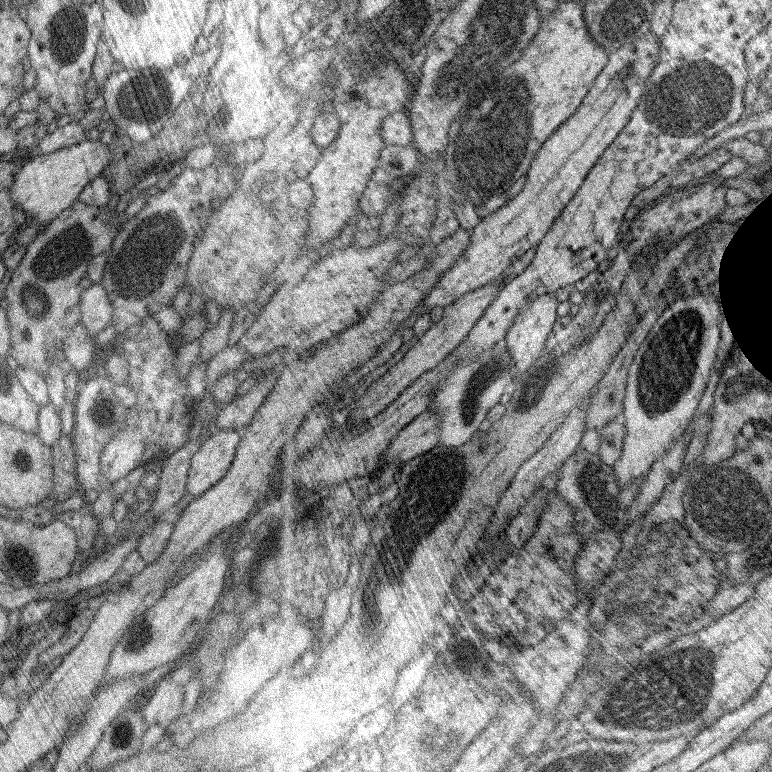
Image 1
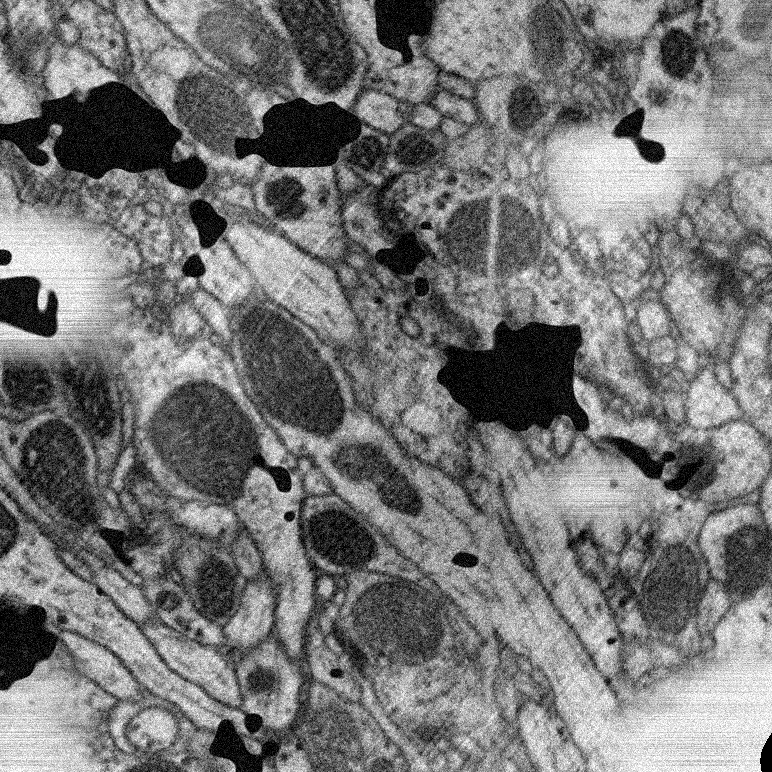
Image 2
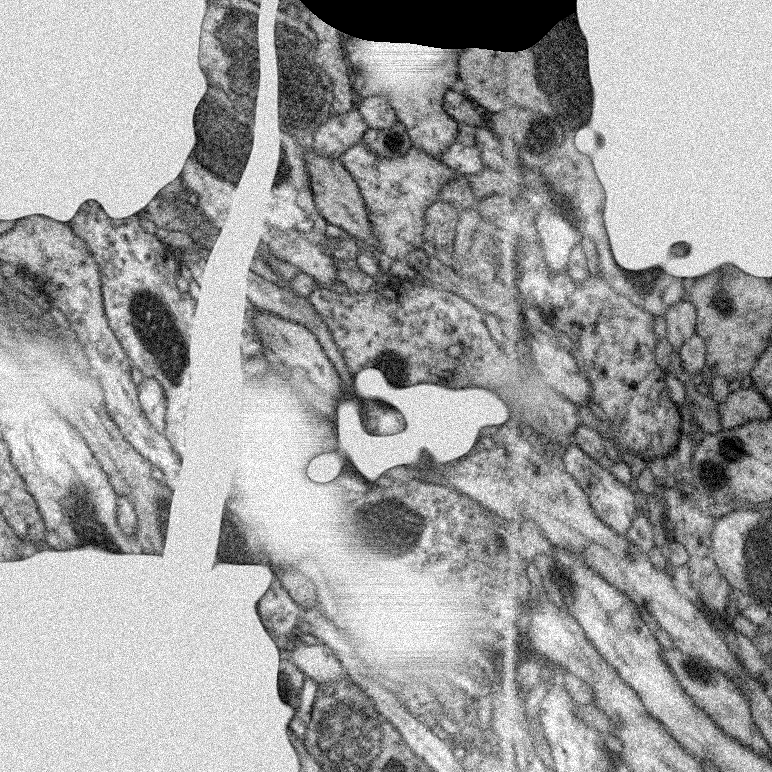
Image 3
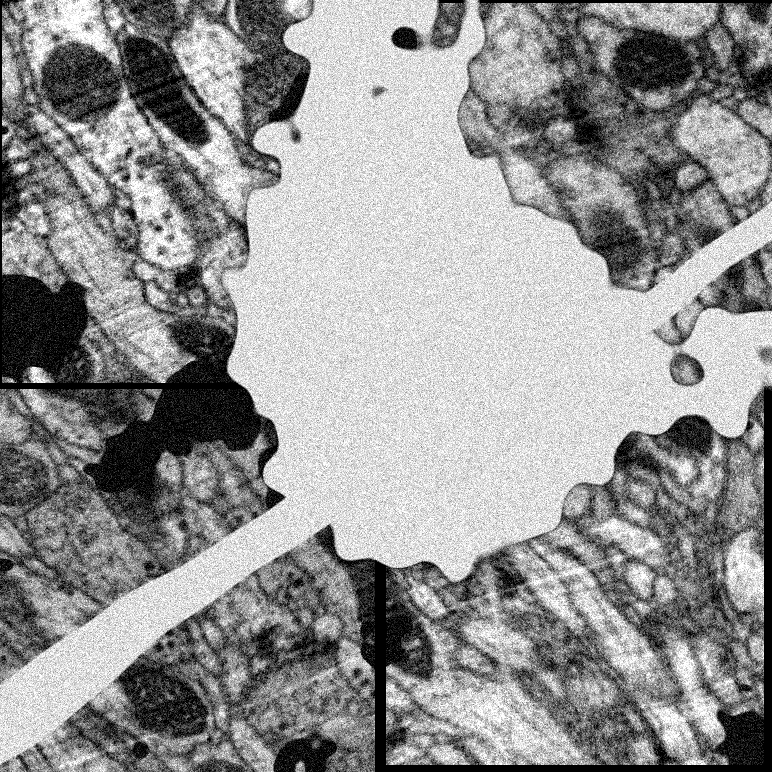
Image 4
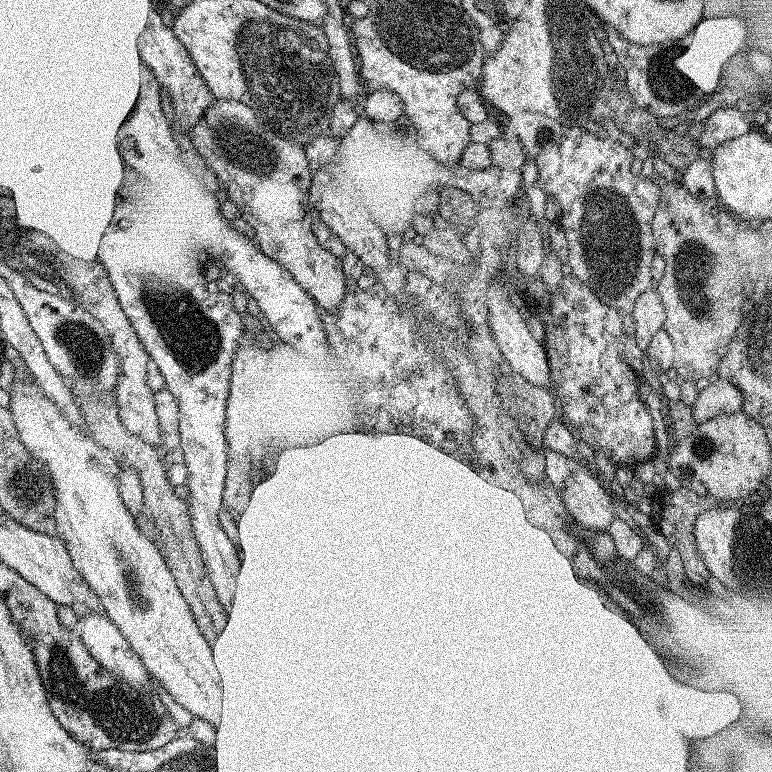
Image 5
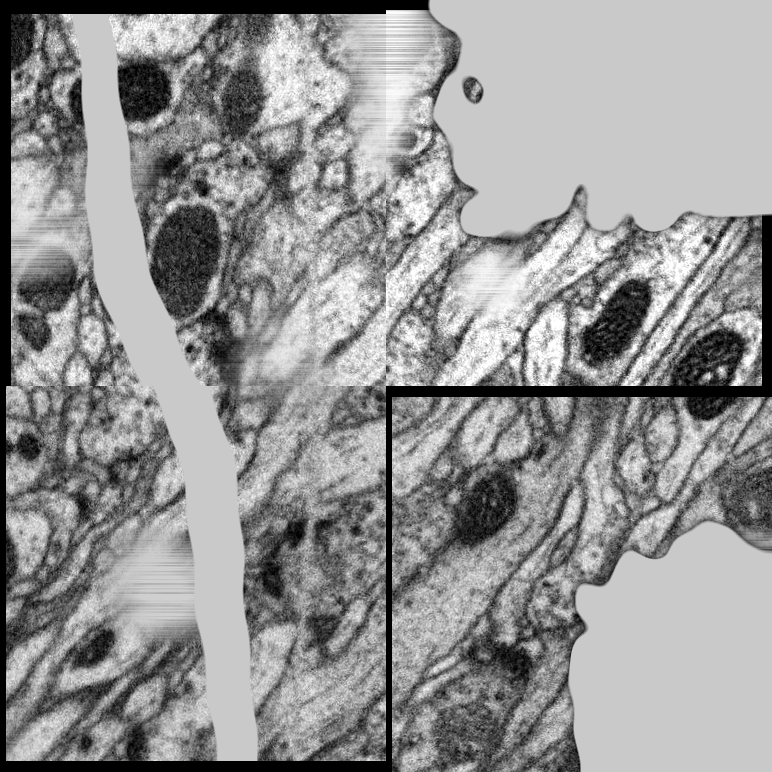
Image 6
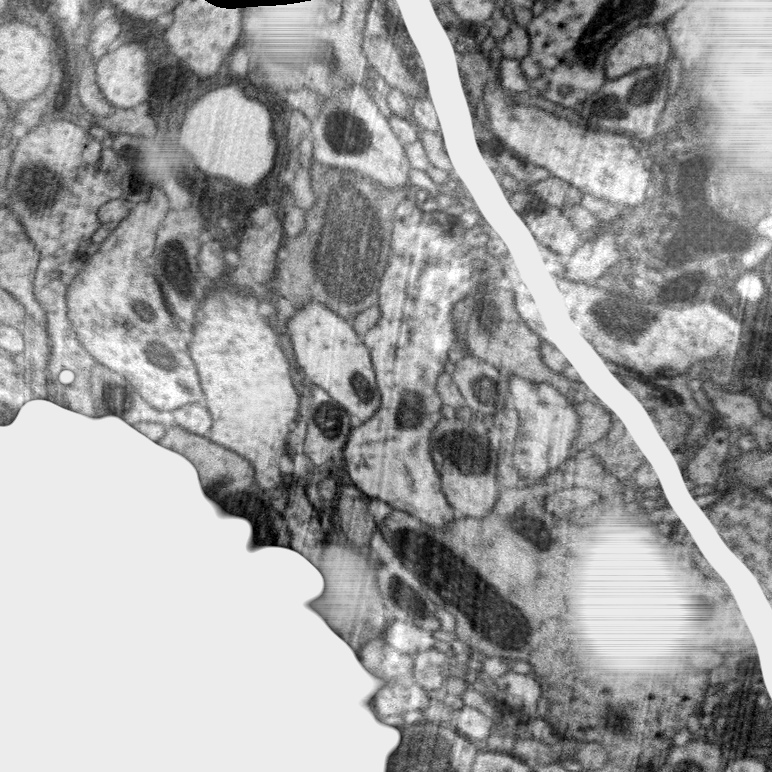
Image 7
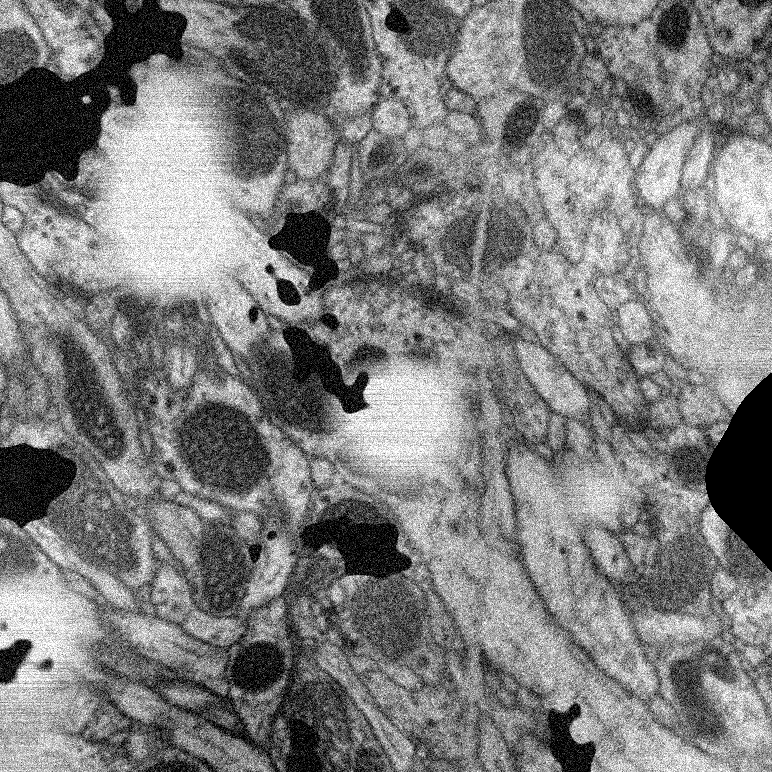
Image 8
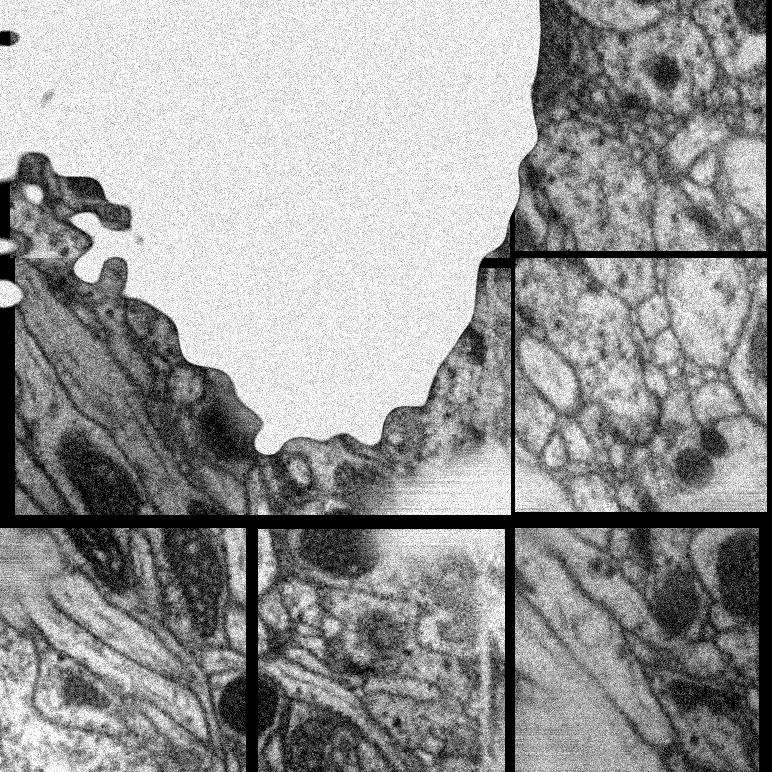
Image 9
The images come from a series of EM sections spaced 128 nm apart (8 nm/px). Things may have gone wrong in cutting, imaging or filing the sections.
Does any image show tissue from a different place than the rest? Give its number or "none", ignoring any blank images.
7

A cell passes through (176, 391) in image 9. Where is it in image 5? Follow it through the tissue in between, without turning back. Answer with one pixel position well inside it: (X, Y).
(167, 404)

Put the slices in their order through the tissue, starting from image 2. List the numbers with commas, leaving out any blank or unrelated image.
2, 8, 9, 3, 5, 6, 1, 4

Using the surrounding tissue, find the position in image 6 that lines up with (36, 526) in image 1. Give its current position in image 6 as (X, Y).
(12, 517)

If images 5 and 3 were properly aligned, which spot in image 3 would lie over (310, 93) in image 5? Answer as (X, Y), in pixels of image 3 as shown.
(310, 100)

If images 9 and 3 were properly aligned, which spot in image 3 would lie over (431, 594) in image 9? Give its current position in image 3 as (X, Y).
(461, 583)

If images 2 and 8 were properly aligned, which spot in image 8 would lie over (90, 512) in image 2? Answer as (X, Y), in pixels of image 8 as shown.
(110, 535)

